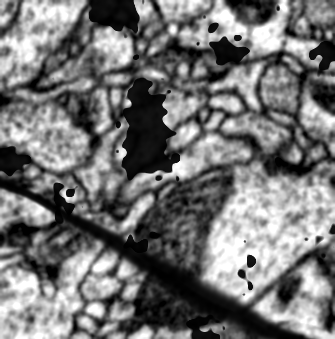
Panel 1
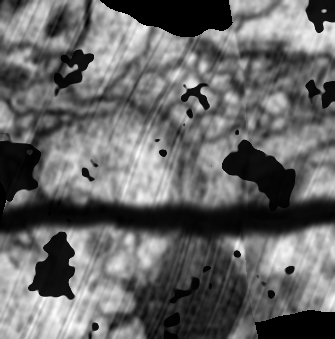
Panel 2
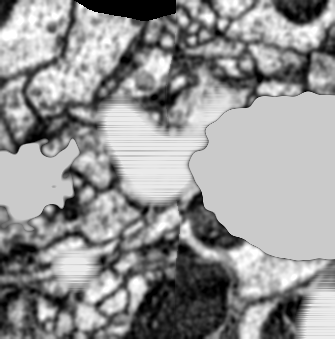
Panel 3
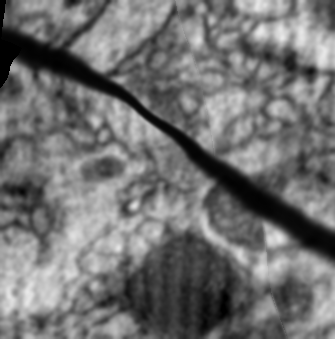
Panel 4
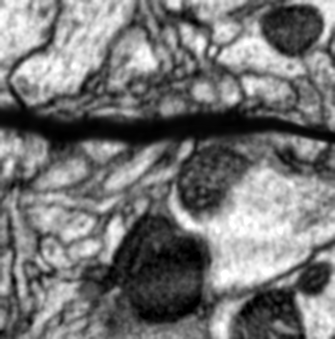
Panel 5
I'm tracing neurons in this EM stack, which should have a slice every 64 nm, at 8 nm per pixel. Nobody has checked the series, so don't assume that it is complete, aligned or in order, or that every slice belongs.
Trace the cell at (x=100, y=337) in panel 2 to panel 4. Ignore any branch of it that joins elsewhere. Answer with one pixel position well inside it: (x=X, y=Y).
(x=84, y=303)

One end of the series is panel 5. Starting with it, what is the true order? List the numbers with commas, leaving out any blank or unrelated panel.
5, 3, 1, 4, 2

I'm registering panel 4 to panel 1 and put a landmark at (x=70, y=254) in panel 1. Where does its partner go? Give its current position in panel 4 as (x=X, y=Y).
(x=75, y=221)

